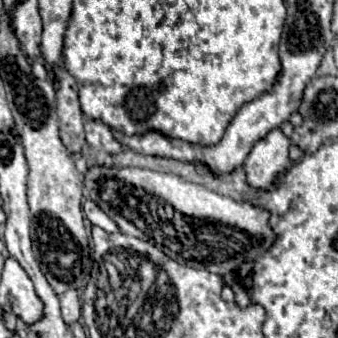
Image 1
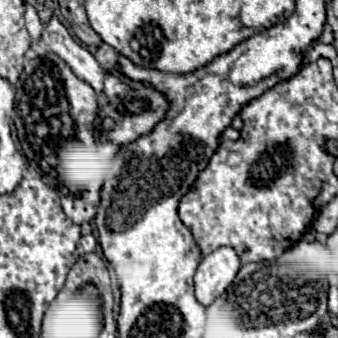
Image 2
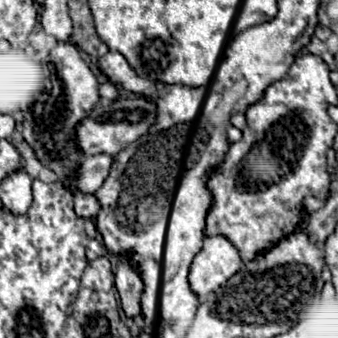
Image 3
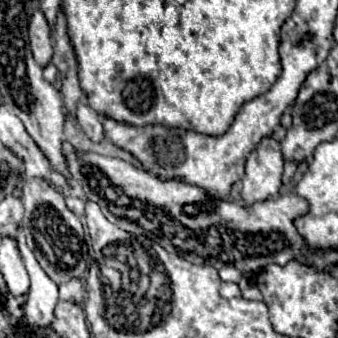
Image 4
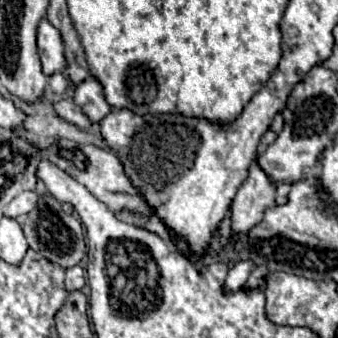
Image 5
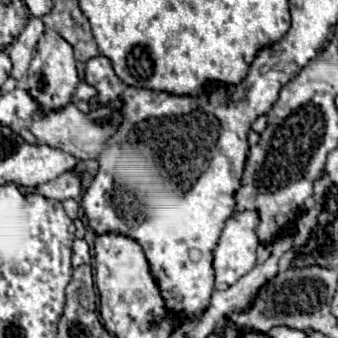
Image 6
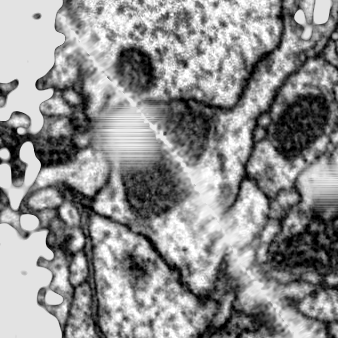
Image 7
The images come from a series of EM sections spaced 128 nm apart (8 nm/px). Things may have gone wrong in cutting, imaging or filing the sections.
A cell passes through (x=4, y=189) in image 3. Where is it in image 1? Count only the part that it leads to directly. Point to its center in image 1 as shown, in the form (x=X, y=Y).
(x=17, y=290)

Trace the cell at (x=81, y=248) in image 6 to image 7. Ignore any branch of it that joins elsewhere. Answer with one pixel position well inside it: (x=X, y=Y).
(x=80, y=266)

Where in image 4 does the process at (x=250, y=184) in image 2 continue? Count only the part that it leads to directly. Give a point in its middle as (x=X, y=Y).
(x=322, y=108)

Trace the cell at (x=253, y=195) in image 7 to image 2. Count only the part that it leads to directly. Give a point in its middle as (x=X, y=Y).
(x=216, y=272)

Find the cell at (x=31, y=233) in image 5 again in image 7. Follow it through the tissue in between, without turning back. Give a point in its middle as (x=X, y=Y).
(x=60, y=236)

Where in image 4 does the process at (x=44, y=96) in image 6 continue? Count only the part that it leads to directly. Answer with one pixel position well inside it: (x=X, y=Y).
(x=40, y=36)

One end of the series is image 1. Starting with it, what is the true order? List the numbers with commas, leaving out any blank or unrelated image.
1, 4, 5, 7, 6, 3, 2

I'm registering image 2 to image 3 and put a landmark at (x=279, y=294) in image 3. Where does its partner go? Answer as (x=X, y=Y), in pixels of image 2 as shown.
(x=291, y=296)

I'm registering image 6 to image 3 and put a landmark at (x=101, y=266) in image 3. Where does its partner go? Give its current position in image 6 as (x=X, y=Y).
(x=90, y=264)

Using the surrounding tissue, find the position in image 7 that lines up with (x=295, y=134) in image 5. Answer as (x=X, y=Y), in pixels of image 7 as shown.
(x=292, y=130)

